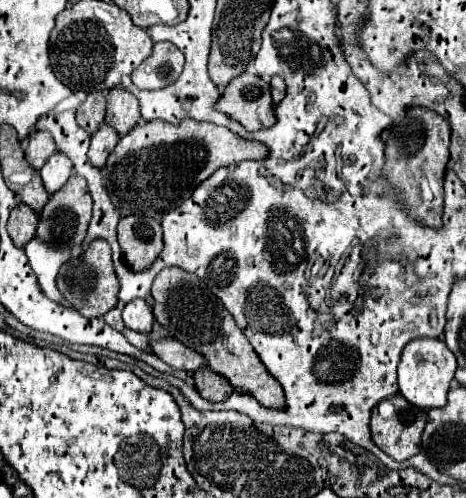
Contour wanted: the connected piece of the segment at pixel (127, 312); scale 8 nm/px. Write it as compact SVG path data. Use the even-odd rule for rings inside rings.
M131 300L123 308L123 322L135 332L151 332L153 328L153 310L145 300Z

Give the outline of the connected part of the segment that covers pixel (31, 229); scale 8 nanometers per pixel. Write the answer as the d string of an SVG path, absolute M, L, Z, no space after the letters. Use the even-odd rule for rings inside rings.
M19 204L11 212L7 222L7 232L11 240L23 248L35 236L35 228L37 228L37 214L27 204Z

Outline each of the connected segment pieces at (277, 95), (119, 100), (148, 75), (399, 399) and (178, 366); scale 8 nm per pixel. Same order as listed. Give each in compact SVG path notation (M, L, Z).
M275 76L275 78L271 80L271 94L273 94L273 104L275 104L275 106L285 98L285 82L283 82L283 78Z
M111 88L107 94L105 122L115 128L119 136L125 136L139 122L139 118L141 114L137 98L123 88Z
M155 42L153 52L139 68L131 72L131 80L137 88L159 90L173 84L185 64L183 52L171 42Z
M395 394L383 402L379 402L371 412L371 436L373 442L393 460L403 462L421 450L421 432L425 428L427 414L425 410L409 404L401 394Z
M163 338L163 340L151 342L151 346L153 346L153 352L175 370L197 372L199 368L207 366L207 362L203 360L203 356L199 356L199 352L195 352L193 348L187 348L185 344L179 344L177 340Z

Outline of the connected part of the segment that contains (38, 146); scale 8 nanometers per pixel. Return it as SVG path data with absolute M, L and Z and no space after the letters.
M33 132L29 136L29 148L25 150L25 158L35 170L41 170L41 166L49 160L51 154L55 154L55 150L57 148L49 132Z

